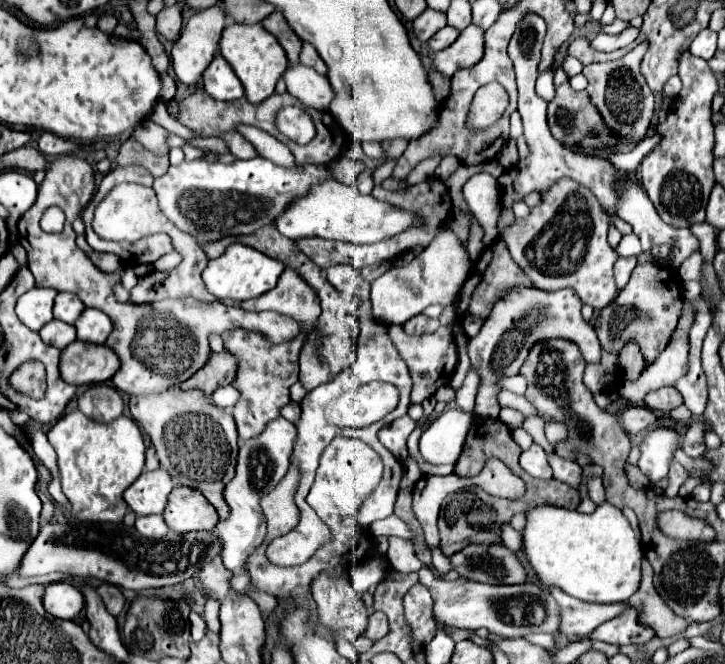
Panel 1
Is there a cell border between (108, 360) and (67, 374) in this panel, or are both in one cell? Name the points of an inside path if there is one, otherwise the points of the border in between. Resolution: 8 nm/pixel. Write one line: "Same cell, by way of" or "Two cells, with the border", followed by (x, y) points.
Same cell, by way of (108, 367)

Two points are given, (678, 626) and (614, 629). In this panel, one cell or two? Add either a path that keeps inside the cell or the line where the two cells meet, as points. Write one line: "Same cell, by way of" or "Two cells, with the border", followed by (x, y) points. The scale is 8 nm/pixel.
Two cells, with the border (628, 603), (634, 607), (641, 608), (641, 620), (645, 624), (650, 625), (657, 636)

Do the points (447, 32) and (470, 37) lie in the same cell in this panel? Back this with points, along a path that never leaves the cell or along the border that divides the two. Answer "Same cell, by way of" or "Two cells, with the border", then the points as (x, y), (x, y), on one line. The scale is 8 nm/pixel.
Two cells, with the border (432, 53), (442, 51), (442, 49), (446, 49), (446, 47), (452, 45), (452, 43), (458, 38), (458, 35), (460, 35), (461, 32)

